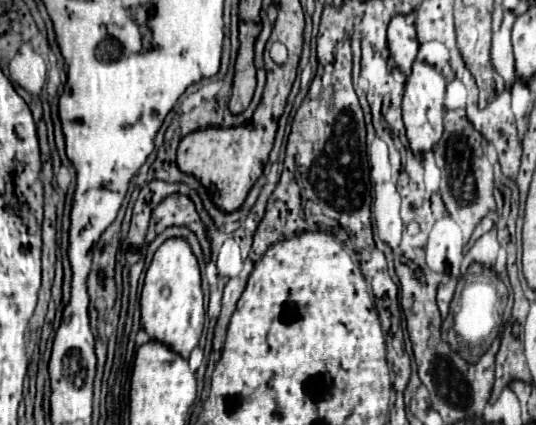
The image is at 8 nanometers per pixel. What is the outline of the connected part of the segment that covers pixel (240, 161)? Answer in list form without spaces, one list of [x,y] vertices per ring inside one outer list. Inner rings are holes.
[[[242,124],[234,128],[206,126],[190,132],[180,140],[178,146],[178,168],[196,176],[210,192],[214,204],[224,212],[232,212],[240,208],[246,200],[250,188],[262,174],[264,164],[268,162],[268,152],[272,150],[274,136],[264,128],[256,128],[254,124]]]

